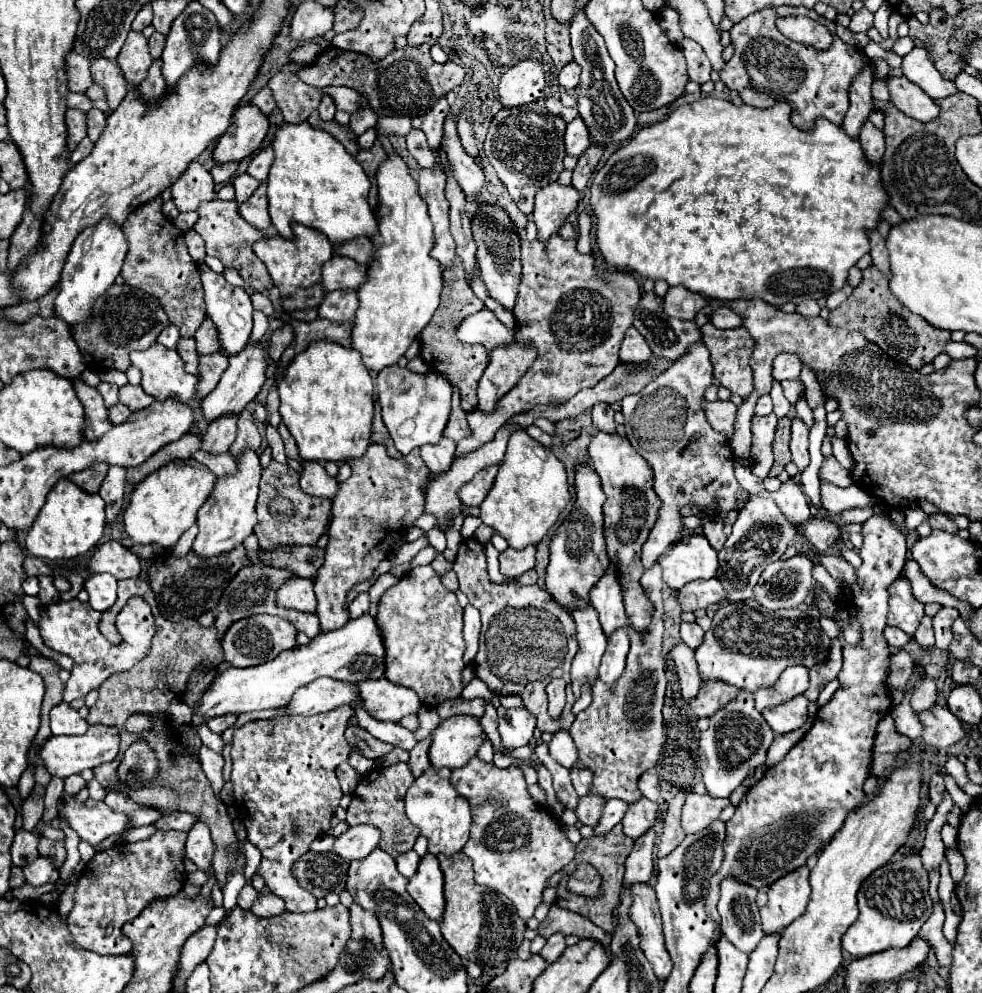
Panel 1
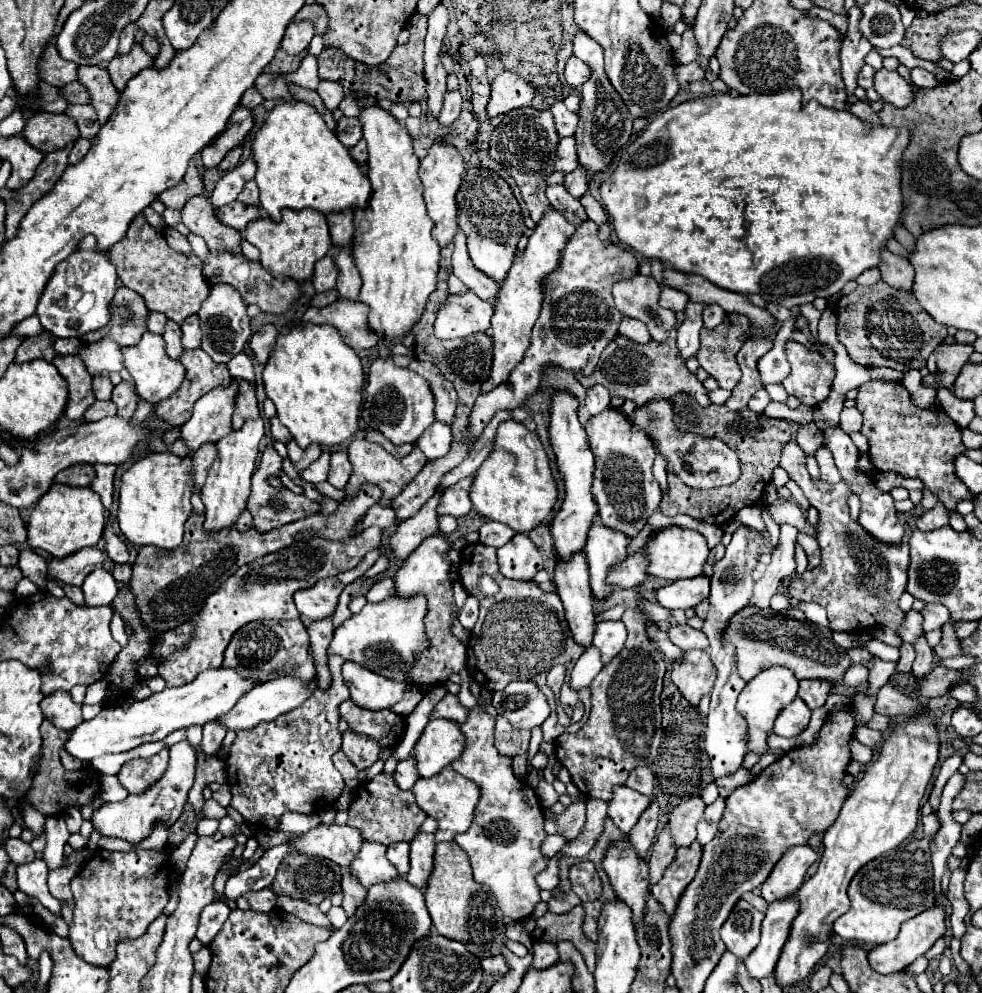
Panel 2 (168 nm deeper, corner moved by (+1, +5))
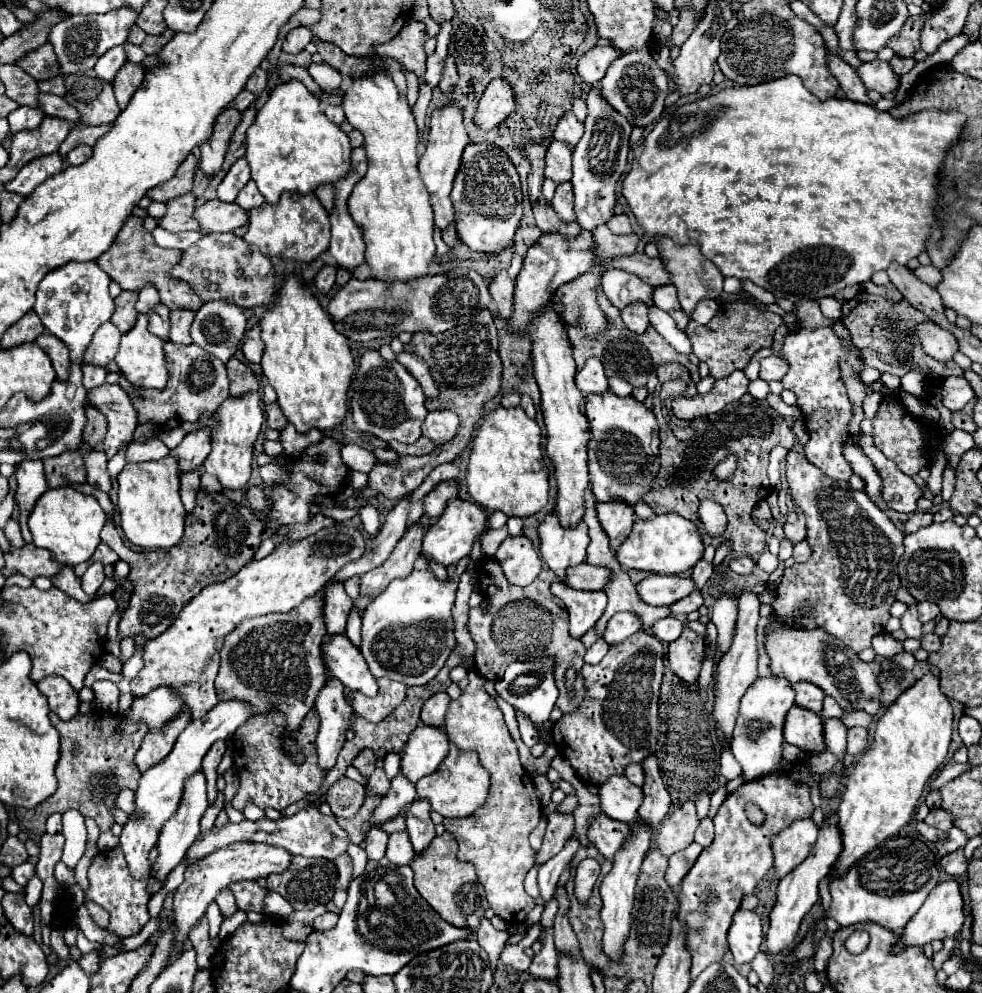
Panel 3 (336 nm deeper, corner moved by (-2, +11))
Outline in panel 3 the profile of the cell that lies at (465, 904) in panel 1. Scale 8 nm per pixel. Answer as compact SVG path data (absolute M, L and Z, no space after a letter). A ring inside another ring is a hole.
M444 833L440 837L434 837L430 843L430 849L426 853L418 855L410 867L414 869L414 885L418 893L432 905L432 909L450 925L464 927L476 931L480 927L480 921L484 919L484 913L488 909L484 889L476 877L476 869L470 863L462 863L456 857L458 843L452 833Z

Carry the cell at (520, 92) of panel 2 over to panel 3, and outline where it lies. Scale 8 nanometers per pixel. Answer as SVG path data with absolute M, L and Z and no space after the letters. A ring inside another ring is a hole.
M498 77L486 87L486 91L478 103L474 121L480 129L490 131L496 125L500 125L516 109L516 105L518 103L516 103L516 95L514 95L512 87L508 85L506 79Z

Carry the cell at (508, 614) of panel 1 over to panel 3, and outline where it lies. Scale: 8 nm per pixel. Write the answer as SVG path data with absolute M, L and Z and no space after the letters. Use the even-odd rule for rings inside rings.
M484 559L476 571L478 589L488 601L488 609L482 607L470 609L470 621L468 631L474 637L476 643L476 655L474 665L476 671L490 681L502 679L506 667L514 661L534 661L540 657L552 657L554 659L554 679L556 687L560 691L556 707L562 713L574 713L578 701L568 701L566 687L564 687L564 671L568 667L574 667L578 673L578 685L584 685L584 677L580 677L580 669L584 665L584 653L586 647L580 639L572 639L568 633L568 613L562 605L558 605L556 597L550 593L550 585L554 581L554 573L550 569L544 569L534 583L528 587L510 585L500 571L500 567L494 563L494 559Z

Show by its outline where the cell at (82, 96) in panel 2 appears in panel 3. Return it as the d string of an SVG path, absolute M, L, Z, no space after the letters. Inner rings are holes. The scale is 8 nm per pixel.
M56 77L50 81L42 81L40 89L44 93L54 93L54 95L66 95L66 85L64 85L64 77Z

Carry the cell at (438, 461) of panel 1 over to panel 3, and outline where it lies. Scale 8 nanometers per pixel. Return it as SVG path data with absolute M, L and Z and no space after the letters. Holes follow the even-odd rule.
M430 411L422 423L422 435L434 445L444 445L454 439L458 431L458 417L452 411Z

